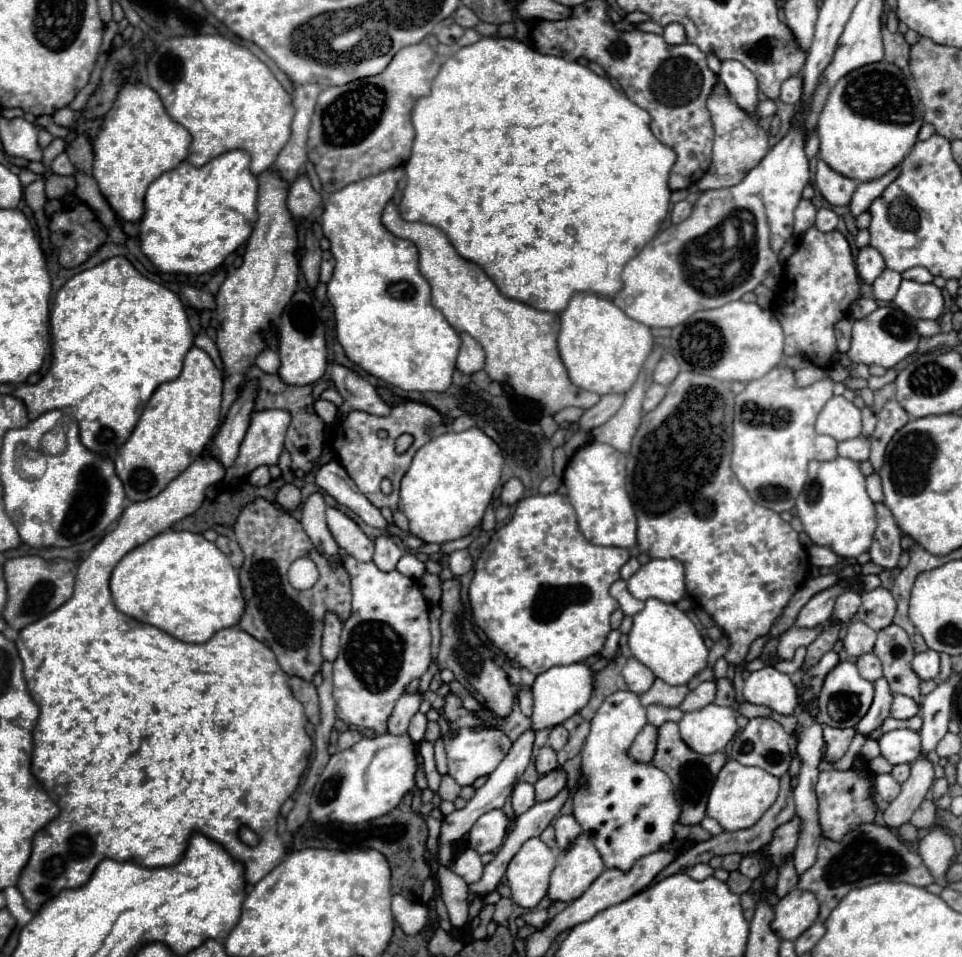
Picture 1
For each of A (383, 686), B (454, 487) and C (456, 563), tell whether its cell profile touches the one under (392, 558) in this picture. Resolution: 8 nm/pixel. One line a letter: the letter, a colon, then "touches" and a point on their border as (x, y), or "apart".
A: touches (382, 570)
B: apart
C: apart

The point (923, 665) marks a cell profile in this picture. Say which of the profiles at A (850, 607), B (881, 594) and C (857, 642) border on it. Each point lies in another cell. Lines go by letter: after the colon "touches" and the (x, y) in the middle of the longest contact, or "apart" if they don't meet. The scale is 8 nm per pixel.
A: apart
B: apart
C: apart

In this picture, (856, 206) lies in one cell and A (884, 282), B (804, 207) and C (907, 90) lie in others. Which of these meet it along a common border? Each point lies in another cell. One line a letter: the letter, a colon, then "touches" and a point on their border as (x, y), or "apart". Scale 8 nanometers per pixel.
A: apart
B: apart
C: touches (880, 176)

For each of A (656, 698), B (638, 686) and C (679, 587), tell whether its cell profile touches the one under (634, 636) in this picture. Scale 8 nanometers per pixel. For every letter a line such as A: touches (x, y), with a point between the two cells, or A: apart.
A: touches (671, 684)
B: touches (644, 664)
C: touches (660, 600)

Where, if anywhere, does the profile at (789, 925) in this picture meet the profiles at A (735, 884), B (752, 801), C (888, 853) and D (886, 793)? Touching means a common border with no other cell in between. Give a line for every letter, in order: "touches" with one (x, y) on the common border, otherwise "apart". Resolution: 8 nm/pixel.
A: apart
B: apart
C: touches (815, 896)
D: apart

